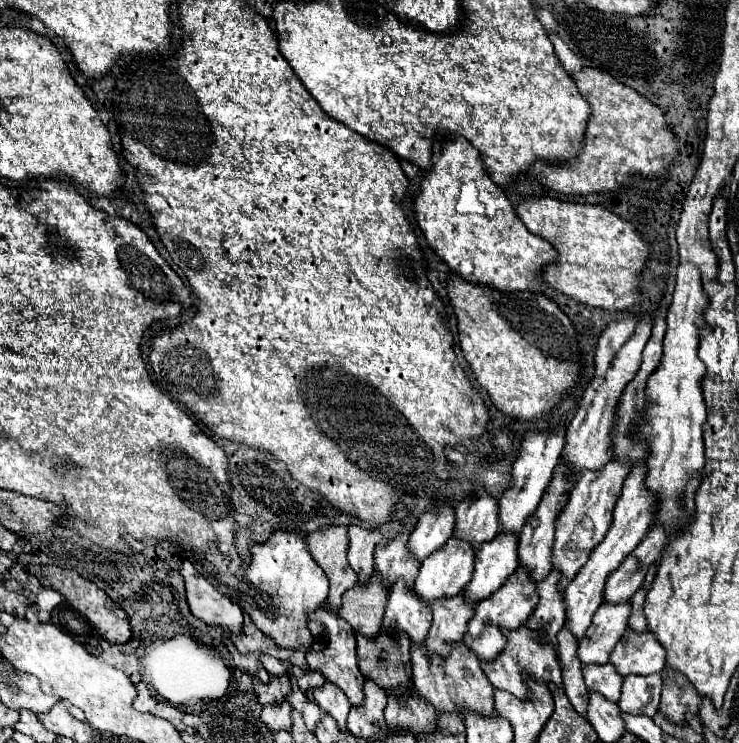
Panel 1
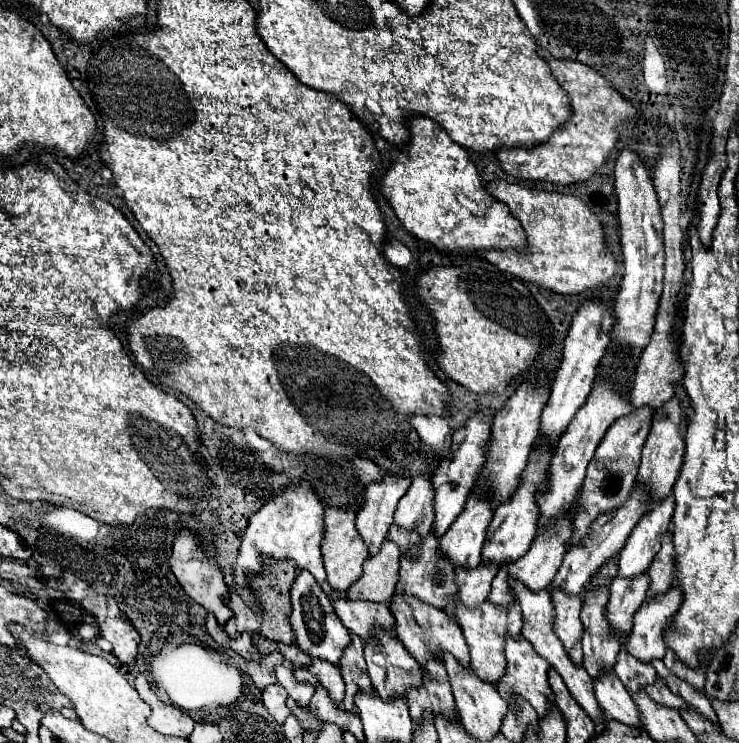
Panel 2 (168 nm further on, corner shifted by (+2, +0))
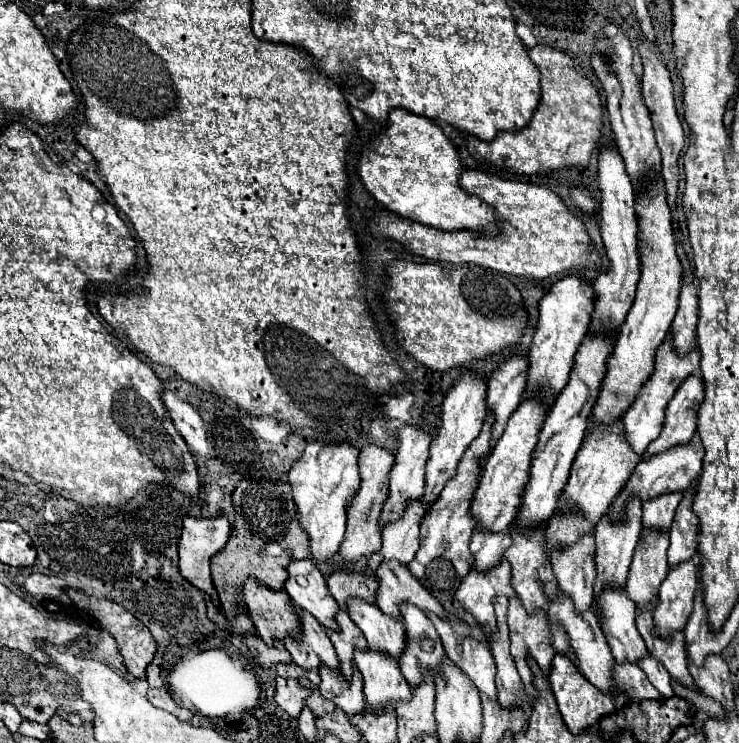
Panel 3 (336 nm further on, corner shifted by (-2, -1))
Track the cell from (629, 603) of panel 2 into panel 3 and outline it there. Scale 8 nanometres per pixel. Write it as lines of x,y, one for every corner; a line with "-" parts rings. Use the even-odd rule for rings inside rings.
647,532
647,544
635,548
633,564
625,590
629,598
645,610
657,598
657,590
665,580
667,568
667,532

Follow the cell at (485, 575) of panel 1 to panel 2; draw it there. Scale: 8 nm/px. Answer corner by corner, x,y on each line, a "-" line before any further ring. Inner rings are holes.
537,445
531,455
529,455
529,463
527,463
527,469
523,471
523,477
521,477
521,483
517,487
517,491
513,493
513,497
499,505
493,513
493,519
489,523
489,529
487,529
487,537
485,537
485,543
483,543
483,563
497,563
497,565
503,565
503,563
511,563
511,561
517,561
521,559
529,547
531,547
531,541
535,539
537,535
537,503
535,503
535,495
537,491
545,491
545,475
547,475
547,467
549,467
549,459
551,459
551,449
545,447
545,445

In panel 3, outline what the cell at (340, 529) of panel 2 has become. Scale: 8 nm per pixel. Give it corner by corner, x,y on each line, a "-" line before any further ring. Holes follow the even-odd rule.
367,444
361,448
359,454
359,470
361,470
361,488
355,494
353,502
347,506
347,532
345,540
339,548
339,554
343,556
345,566
349,568
353,560
361,556
369,556
379,552
381,548
381,528
379,528
379,516
383,510
383,500
387,500
389,492
389,472
395,464
395,454
391,450
385,450
375,444

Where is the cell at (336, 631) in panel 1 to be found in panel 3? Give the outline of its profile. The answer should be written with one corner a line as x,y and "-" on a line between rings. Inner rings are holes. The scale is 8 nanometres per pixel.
293,560
287,572
289,578
285,582
285,590
291,600
307,610
321,626
337,628
335,614
339,612
339,604
335,604
321,570
315,568
311,560

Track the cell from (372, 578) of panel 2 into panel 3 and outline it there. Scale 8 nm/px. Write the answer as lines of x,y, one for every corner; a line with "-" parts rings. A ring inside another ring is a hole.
421,500
409,502
403,510
403,516
383,528
383,548
371,556
371,572
375,572
381,560
397,558
401,564
409,564
415,558
415,552
419,550
419,524
425,512
427,504

